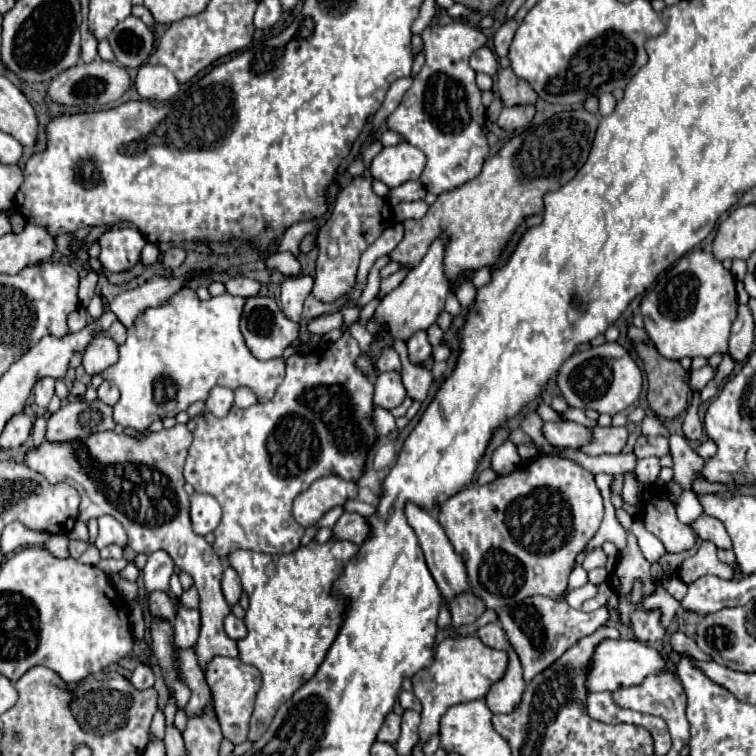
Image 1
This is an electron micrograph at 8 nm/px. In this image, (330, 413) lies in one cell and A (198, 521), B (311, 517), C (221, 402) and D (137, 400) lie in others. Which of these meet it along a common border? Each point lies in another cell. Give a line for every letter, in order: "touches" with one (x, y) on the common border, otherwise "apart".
A: touches (216, 501)
B: touches (308, 487)
C: touches (216, 416)
D: touches (277, 387)

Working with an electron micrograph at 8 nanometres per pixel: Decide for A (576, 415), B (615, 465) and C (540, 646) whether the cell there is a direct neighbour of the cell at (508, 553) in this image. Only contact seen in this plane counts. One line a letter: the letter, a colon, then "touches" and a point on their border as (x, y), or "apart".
A: apart
B: touches (577, 462)
C: touches (529, 597)

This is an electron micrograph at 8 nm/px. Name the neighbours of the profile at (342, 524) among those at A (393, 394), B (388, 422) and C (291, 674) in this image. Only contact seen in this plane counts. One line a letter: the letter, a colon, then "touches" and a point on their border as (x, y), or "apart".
A: apart
B: apart
C: touches (346, 540)

